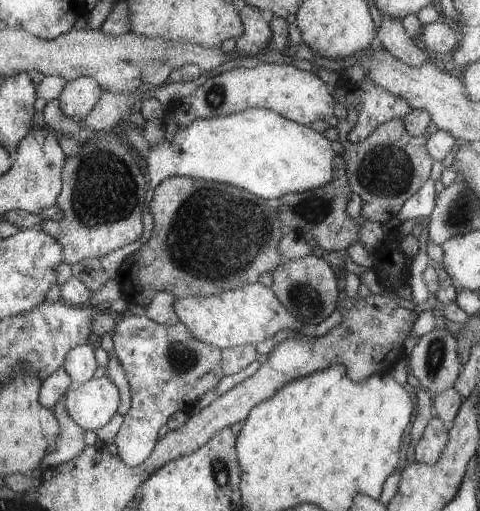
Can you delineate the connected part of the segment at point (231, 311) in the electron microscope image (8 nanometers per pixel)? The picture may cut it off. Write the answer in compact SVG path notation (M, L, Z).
M258 282L244 284L233 290L222 290L211 296L179 297L172 302L172 306L179 323L184 324L195 339L216 346L219 350L258 344L266 338L274 337L279 330L298 332L302 327L294 315L280 304L272 290Z

